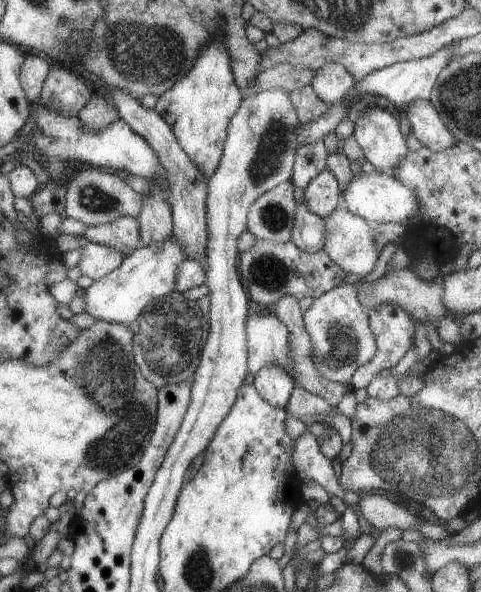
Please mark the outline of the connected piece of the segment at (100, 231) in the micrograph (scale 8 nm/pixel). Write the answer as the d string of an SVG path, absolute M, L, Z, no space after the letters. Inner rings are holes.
M124 215L108 224L96 225L86 228L83 236L90 243L108 245L110 248L118 249L128 256L134 249L138 248L140 236L138 236L138 222L136 217Z

